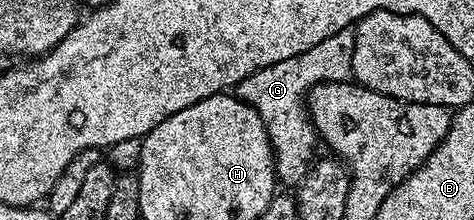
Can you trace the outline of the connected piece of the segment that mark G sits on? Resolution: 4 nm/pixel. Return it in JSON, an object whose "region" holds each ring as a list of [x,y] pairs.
{"region":[[[353,29],[336,32],[336,36],[328,36],[328,40],[320,40],[320,44],[312,44],[300,56],[292,56],[292,60],[280,60],[280,64],[272,64],[268,68],[260,68],[252,72],[236,87],[236,97],[246,102],[260,116],[264,128],[268,132],[270,147],[274,153],[274,172],[283,187],[297,188],[310,171],[315,161],[314,149],[320,146],[318,131],[310,119],[308,95],[313,86],[321,82],[351,81],[352,52],[354,51]]]}

